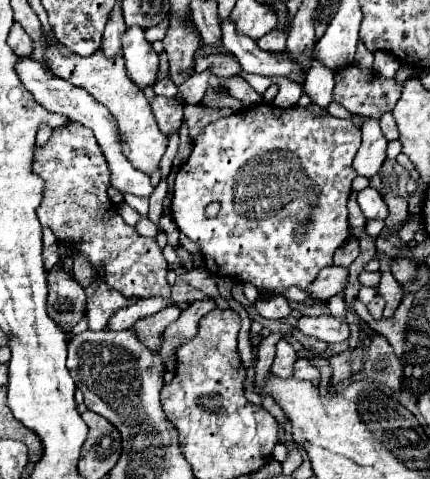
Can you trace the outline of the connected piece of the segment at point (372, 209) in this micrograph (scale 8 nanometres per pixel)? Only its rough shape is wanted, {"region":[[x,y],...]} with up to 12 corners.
{"region":[[372,187],[358,193],[366,219],[384,219],[386,203]]}

